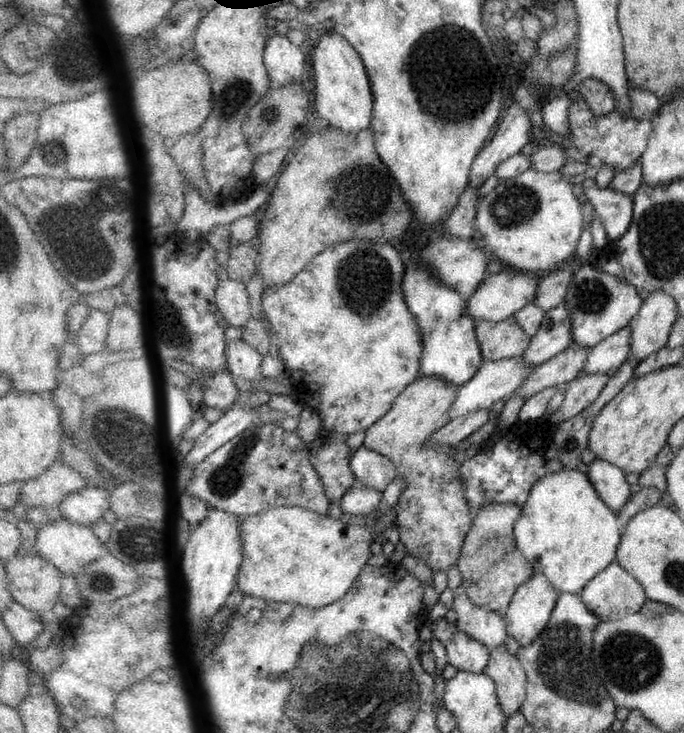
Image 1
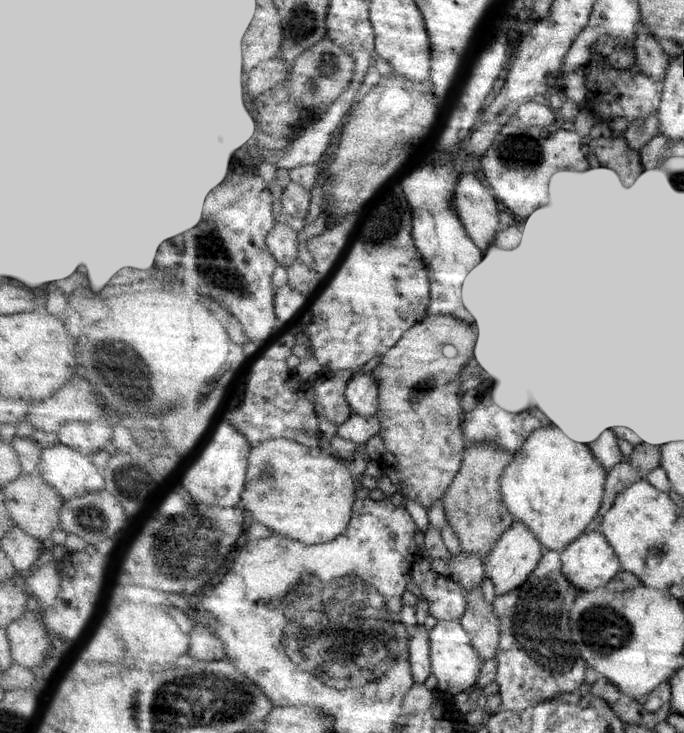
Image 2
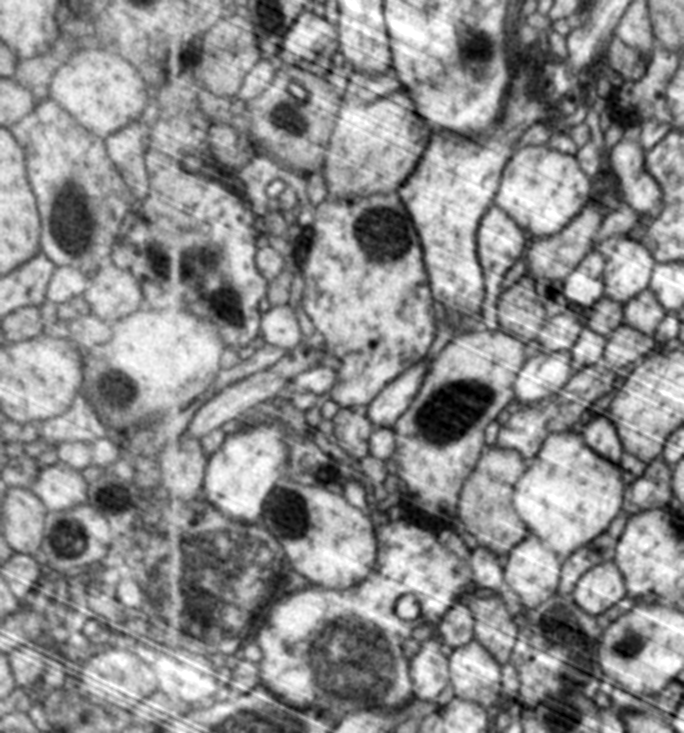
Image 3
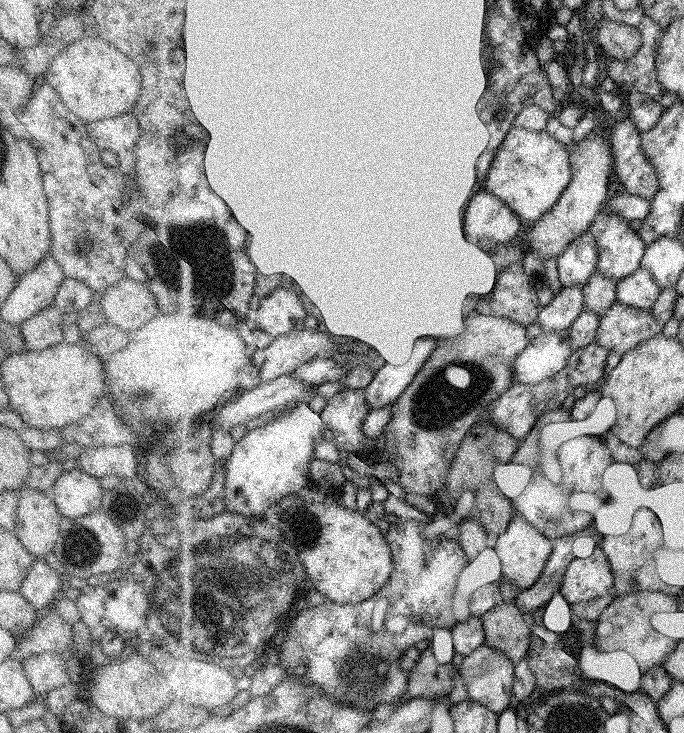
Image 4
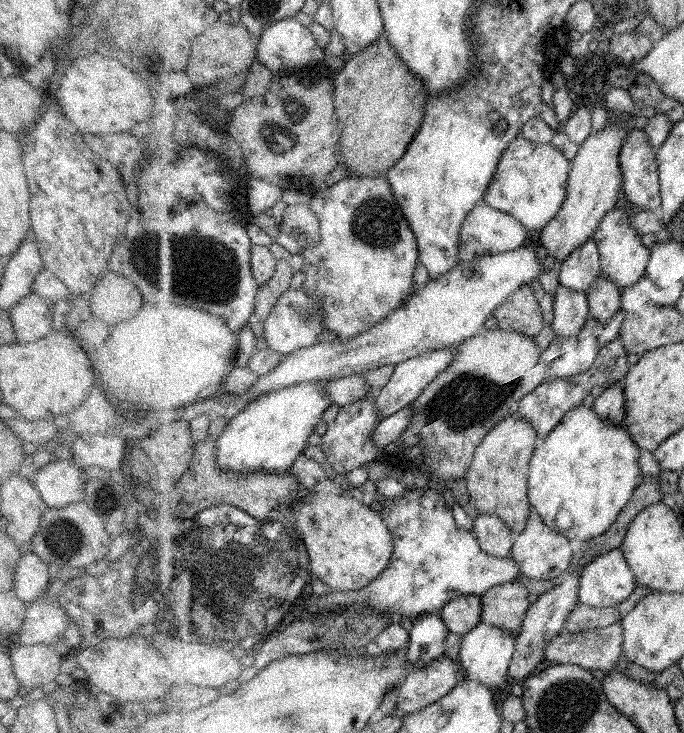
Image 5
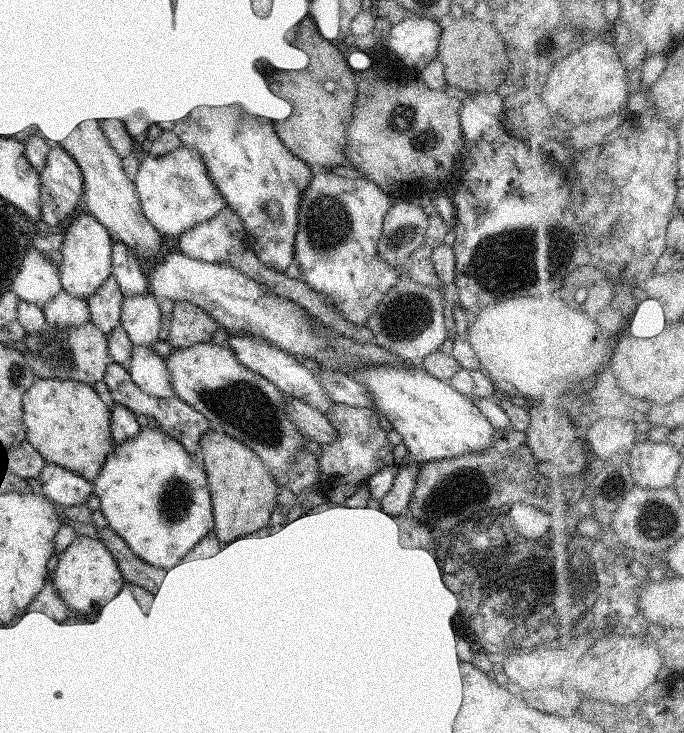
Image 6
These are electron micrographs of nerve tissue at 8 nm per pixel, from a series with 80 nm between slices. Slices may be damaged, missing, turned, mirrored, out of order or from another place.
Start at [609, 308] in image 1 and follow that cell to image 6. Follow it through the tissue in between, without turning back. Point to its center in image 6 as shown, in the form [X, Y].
[85, 255]

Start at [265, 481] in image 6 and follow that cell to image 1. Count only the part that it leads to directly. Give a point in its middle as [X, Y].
[493, 568]

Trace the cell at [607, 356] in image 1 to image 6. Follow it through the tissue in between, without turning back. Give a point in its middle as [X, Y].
[61, 311]

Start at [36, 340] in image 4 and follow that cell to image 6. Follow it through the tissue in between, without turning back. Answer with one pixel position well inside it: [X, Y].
[669, 294]

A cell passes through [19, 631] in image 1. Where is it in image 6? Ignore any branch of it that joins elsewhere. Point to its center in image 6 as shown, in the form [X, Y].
[683, 559]

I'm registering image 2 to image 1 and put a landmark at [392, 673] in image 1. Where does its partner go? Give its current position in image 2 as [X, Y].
[378, 616]

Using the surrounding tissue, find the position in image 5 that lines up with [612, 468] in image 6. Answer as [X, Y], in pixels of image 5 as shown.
[108, 479]

